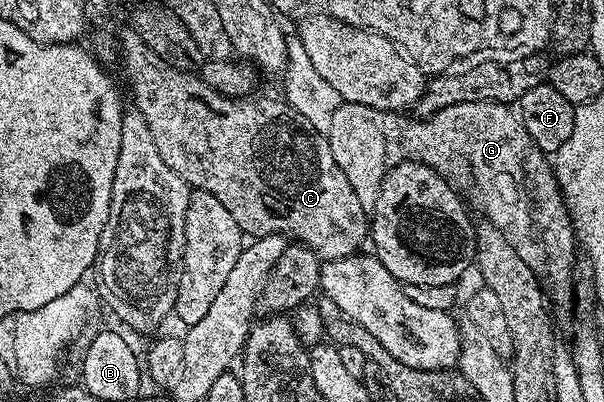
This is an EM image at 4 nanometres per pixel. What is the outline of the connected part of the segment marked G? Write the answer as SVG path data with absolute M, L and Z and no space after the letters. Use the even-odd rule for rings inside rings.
M462 102L423 116L403 130L403 150L412 162L420 162L437 172L447 183L479 205L482 217L491 222L517 252L525 264L541 279L550 301L570 311L575 293L577 233L572 215L555 178L552 159L533 144L523 121L510 105L502 102Z

